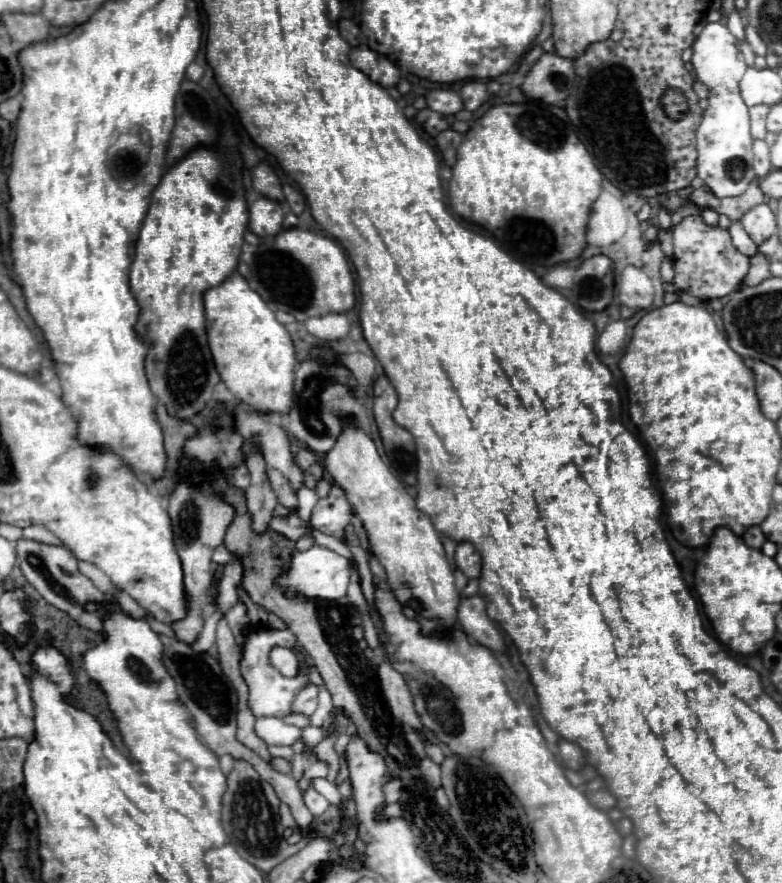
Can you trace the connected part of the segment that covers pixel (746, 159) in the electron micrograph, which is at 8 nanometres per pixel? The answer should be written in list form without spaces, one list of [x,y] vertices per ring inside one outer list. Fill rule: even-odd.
[[[706,23],[692,49],[692,65],[696,77],[710,89],[708,107],[696,131],[698,177],[718,197],[734,197],[744,193],[746,187],[756,179],[756,173],[752,169],[754,139],[750,135],[750,115],[748,105],[740,97],[740,79],[746,73],[748,65],[744,63],[744,55],[738,49],[738,39],[724,23]]]

